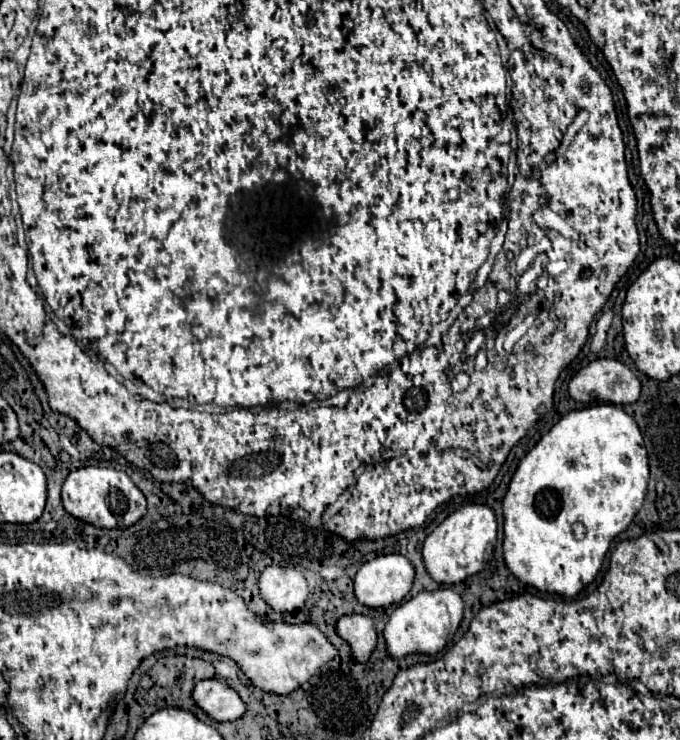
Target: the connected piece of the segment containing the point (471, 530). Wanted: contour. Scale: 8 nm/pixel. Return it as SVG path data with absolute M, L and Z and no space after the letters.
M468 504L452 512L424 540L422 556L424 556L424 566L428 574L440 584L458 584L464 578L478 574L484 562L488 562L493 555L497 528L494 510L486 504Z

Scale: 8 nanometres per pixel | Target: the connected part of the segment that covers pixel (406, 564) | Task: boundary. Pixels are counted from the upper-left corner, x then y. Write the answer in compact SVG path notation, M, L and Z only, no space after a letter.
M386 554L366 562L354 580L354 594L368 608L400 602L412 588L414 566L402 554Z

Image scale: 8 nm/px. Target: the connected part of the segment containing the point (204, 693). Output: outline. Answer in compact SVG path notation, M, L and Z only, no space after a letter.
M218 678L198 682L192 692L192 698L204 712L208 712L208 716L218 722L232 722L236 718L242 718L246 712L246 704L238 696L238 692Z

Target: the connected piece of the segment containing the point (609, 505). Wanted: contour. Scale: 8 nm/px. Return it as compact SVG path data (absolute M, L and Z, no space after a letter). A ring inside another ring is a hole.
M614 404L572 410L554 424L520 460L504 496L504 560L522 582L562 596L576 596L602 568L612 540L624 532L642 508L648 486L648 454L638 424ZM582 522L586 536L576 540L572 524Z

